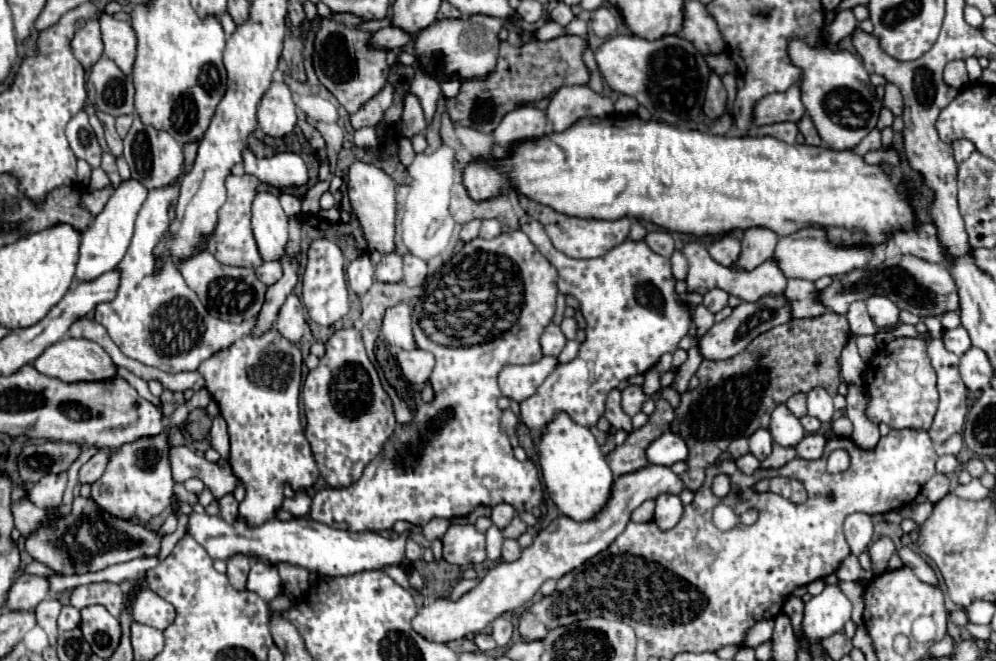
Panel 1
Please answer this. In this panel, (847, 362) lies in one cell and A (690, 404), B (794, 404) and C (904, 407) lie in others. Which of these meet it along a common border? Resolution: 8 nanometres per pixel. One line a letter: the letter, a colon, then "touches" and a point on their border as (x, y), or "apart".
A: touches (839, 359)
B: apart
C: touches (864, 374)

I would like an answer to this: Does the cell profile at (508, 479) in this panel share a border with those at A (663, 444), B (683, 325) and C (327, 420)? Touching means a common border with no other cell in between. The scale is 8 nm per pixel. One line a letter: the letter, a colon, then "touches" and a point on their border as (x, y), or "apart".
A: apart
B: touches (543, 256)
C: touches (365, 465)

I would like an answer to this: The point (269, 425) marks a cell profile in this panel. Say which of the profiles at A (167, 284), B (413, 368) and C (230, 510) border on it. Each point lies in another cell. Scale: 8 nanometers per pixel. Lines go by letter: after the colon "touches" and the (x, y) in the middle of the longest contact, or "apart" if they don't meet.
A: touches (221, 350)
B: apart
C: touches (238, 510)

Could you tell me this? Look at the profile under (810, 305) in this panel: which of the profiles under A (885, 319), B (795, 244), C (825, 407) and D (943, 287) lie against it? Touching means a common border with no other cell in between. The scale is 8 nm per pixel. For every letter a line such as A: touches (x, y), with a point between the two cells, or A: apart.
A: apart
B: touches (800, 278)
C: apart
D: touches (822, 302)

